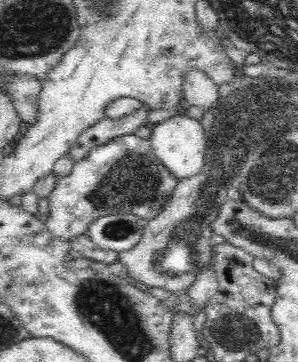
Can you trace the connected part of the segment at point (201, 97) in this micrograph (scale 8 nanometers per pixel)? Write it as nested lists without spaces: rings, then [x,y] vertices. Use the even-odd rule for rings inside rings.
[[[189,70],[184,73],[182,94],[190,106],[198,106],[205,112],[219,98],[218,86],[199,70]]]

